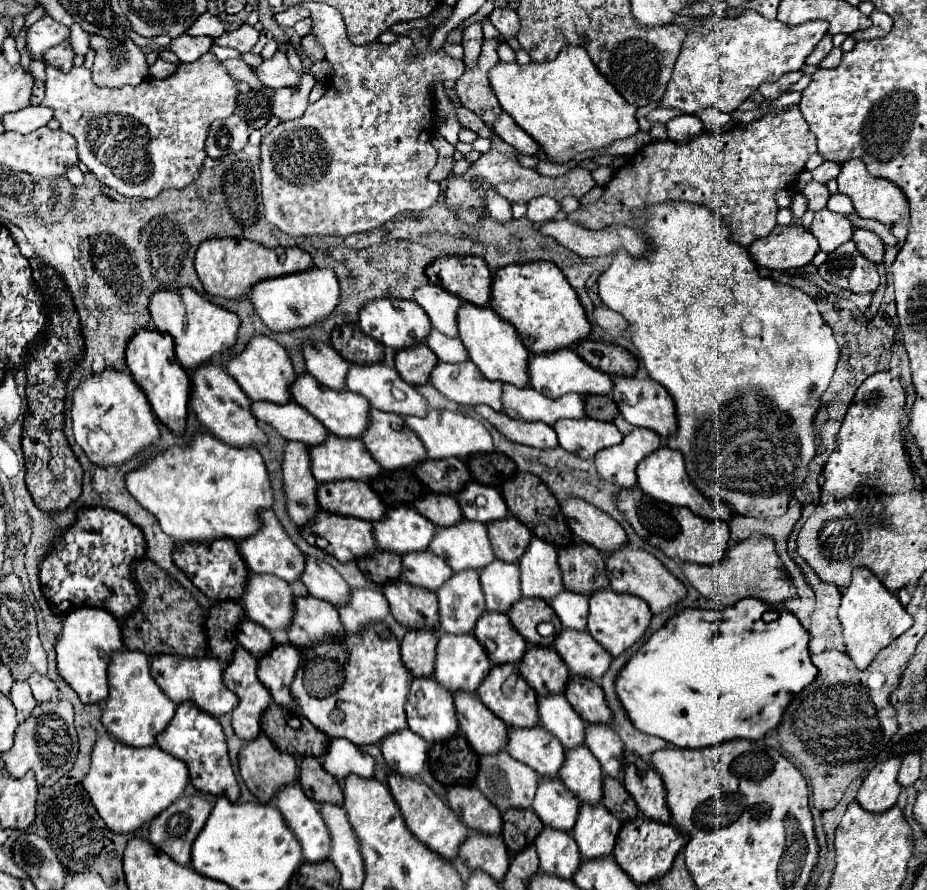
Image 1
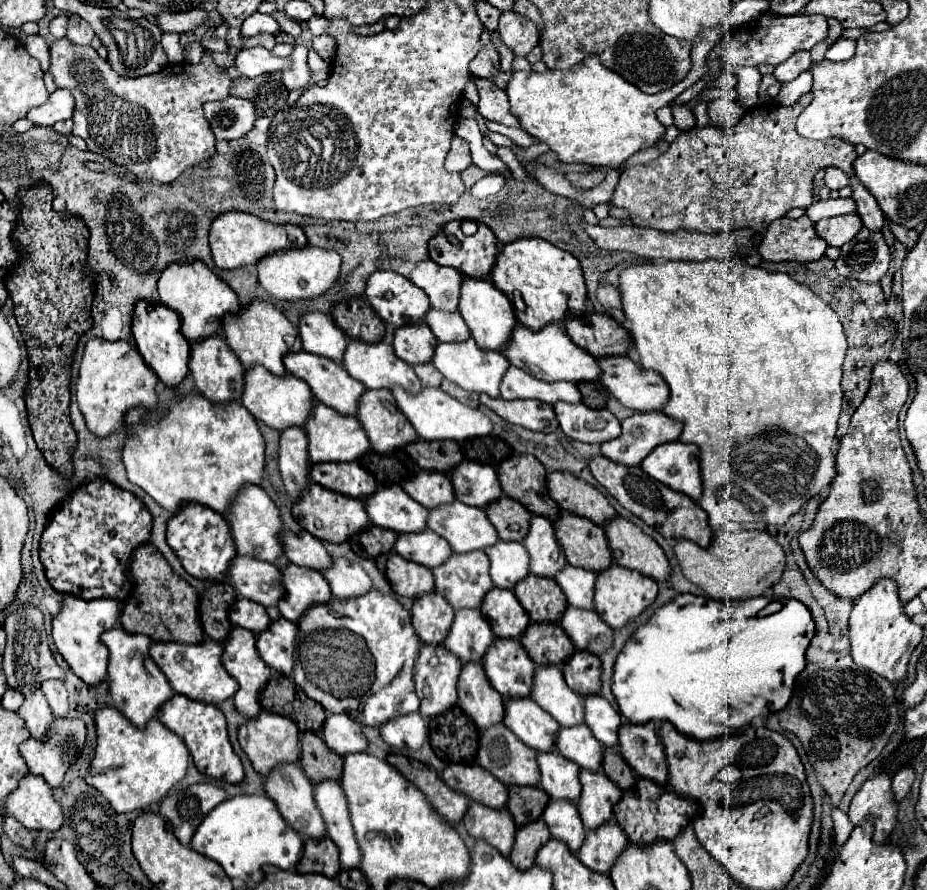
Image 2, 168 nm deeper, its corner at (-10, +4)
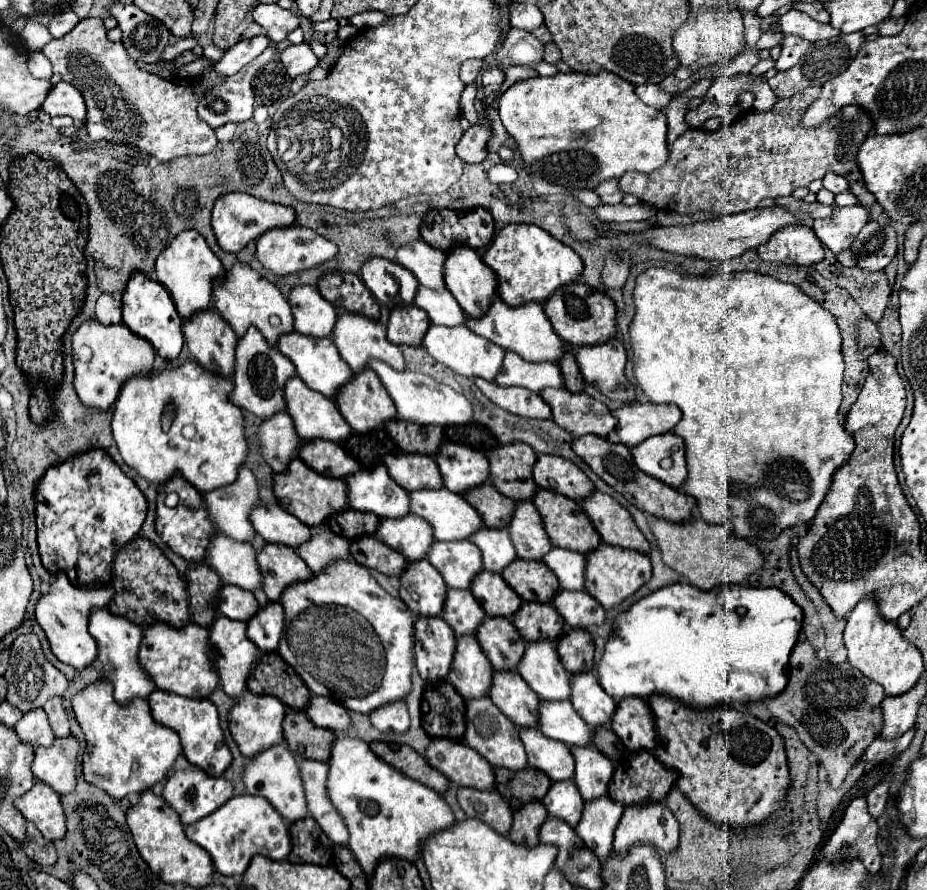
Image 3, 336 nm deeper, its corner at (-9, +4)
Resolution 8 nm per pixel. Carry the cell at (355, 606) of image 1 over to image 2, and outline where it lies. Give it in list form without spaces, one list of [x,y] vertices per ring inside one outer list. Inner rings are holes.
[[[334,558],[334,566],[324,574],[324,578],[328,580],[328,584],[338,600],[358,598],[366,592],[376,590],[374,582],[366,574],[366,570],[356,562],[350,564],[346,558]]]

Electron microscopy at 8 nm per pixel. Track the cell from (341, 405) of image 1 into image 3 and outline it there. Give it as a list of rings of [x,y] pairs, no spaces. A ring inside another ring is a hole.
[[[289,332],[289,336],[281,336],[281,342],[277,342],[277,348],[295,364],[297,376],[313,390],[335,398],[339,386],[343,386],[351,376],[351,368],[345,364],[345,360],[339,356],[337,346],[333,338],[313,338],[313,336],[301,336],[299,332]]]

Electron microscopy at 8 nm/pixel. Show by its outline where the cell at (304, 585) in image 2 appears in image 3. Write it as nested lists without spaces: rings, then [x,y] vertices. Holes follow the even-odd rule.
[[[265,544],[257,552],[257,564],[263,574],[263,590],[273,602],[281,598],[285,586],[313,576],[311,568],[299,558],[299,554],[285,544]]]

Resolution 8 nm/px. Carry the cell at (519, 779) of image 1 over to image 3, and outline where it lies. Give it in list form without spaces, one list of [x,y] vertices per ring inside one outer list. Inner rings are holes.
[[[489,696],[471,698],[465,704],[467,704],[467,712],[465,712],[467,728],[465,728],[463,742],[469,744],[473,750],[477,750],[491,766],[505,766],[509,770],[525,768],[527,766],[527,754],[525,754],[525,748],[519,740],[517,726],[491,702],[491,698]]]

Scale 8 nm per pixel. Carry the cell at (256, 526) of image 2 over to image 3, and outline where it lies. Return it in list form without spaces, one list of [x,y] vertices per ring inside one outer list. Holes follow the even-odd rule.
[[[245,464],[239,468],[239,476],[233,484],[203,494],[203,500],[217,530],[239,542],[249,542],[253,538],[255,532],[249,524],[249,512],[257,506],[259,492],[255,476]]]

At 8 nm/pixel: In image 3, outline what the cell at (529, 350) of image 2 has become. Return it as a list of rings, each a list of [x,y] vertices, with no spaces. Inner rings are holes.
[[[499,296],[491,300],[489,312],[485,318],[469,318],[465,320],[467,328],[471,328],[475,334],[481,334],[483,338],[495,342],[503,350],[513,350],[519,356],[523,356],[529,362],[553,362],[557,364],[561,356],[565,354],[565,342],[553,332],[551,322],[547,320],[541,304],[523,304],[521,308],[509,308]]]

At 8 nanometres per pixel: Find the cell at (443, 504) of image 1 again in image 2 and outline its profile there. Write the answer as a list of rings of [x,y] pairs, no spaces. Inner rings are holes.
[[[420,472],[402,486],[416,502],[426,508],[436,508],[454,502],[454,486],[446,474]]]

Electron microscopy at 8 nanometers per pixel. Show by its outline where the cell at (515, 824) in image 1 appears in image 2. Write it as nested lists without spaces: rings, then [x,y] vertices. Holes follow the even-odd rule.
[[[512,786],[508,796],[510,796],[508,810],[518,826],[540,820],[550,800],[542,788],[528,788],[528,786]]]

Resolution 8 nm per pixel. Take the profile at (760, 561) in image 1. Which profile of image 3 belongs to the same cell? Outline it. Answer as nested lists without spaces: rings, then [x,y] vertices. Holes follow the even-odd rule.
[[[653,516],[647,522],[657,540],[663,562],[681,576],[685,576],[689,584],[701,590],[711,590],[717,584],[739,584],[763,566],[763,554],[747,540],[733,536],[729,526],[725,524],[707,524],[695,516],[681,524],[673,524]]]

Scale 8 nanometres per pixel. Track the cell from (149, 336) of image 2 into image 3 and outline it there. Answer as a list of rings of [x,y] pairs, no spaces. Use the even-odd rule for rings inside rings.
[[[133,272],[133,278],[129,278],[127,288],[123,290],[121,302],[123,302],[123,322],[135,334],[145,336],[161,358],[175,360],[183,348],[183,332],[181,332],[183,320],[175,310],[169,292],[161,284],[149,280],[149,276],[145,276],[143,272]]]

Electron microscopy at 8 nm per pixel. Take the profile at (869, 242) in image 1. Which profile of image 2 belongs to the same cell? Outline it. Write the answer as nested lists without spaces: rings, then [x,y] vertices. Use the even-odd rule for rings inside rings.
[[[812,92],[804,94],[796,104],[792,106],[758,106],[748,110],[742,120],[726,130],[720,130],[716,126],[708,128],[690,128],[680,132],[680,136],[668,146],[668,150],[652,160],[650,164],[640,164],[622,170],[618,186],[612,196],[612,204],[616,208],[624,208],[630,214],[630,220],[634,226],[646,226],[646,228],[658,228],[664,232],[674,230],[696,230],[702,234],[714,234],[714,232],[732,232],[732,230],[752,230],[754,234],[762,234],[768,224],[774,220],[780,220],[788,214],[788,210],[800,206],[808,206],[808,196],[812,196],[810,186],[818,172],[818,168],[838,166],[850,176],[852,186],[852,200],[858,206],[858,216],[862,218],[864,226],[870,232],[882,232],[884,226],[884,214],[874,200],[874,196],[854,178],[852,162],[856,160],[854,146],[850,146],[844,140],[838,138],[826,138],[826,140],[808,140],[798,136],[796,132],[796,118],[800,112],[810,104],[813,99]]]

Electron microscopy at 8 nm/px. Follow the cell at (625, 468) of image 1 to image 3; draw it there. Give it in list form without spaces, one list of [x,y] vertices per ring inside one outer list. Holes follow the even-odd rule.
[[[637,400],[623,404],[613,414],[619,420],[619,424],[613,432],[609,432],[607,438],[629,448],[637,446],[649,436],[671,432],[675,424],[681,420],[681,410],[673,404],[653,404]]]

